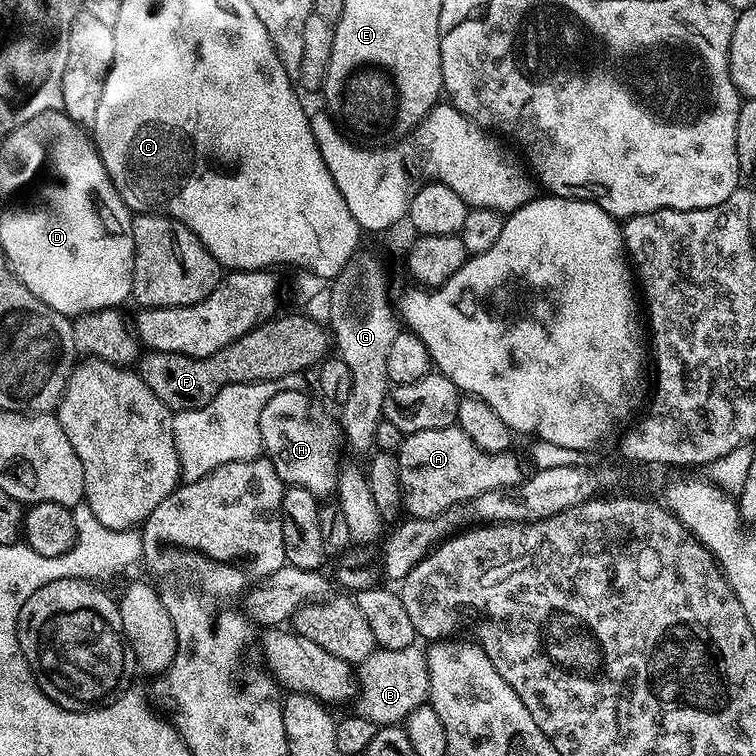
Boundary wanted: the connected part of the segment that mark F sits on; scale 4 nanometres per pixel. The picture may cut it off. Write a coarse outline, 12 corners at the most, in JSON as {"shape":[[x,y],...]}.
{"shape":[[307,314],[206,358],[145,351],[142,382],[177,413],[231,384],[283,382],[330,352]]}

